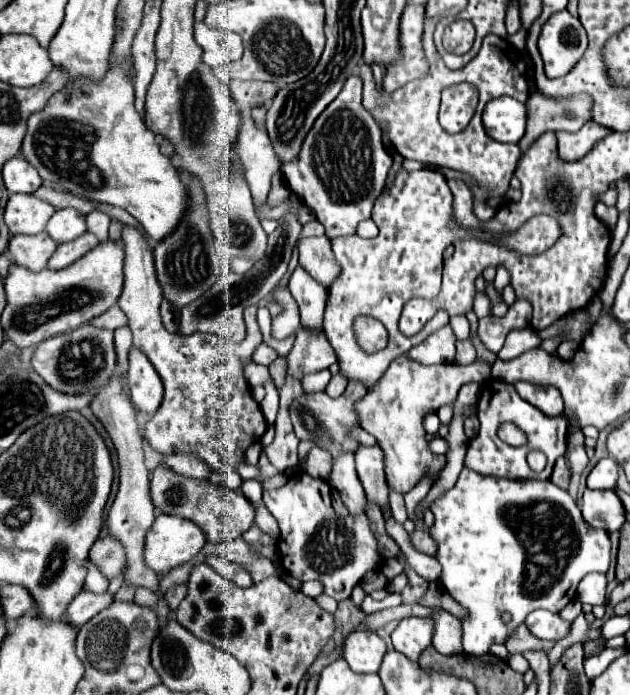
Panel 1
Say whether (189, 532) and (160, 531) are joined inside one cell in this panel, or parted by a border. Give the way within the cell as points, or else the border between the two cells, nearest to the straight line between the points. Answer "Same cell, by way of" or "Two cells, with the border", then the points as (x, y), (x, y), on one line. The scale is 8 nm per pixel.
Same cell, by way of (174, 532)

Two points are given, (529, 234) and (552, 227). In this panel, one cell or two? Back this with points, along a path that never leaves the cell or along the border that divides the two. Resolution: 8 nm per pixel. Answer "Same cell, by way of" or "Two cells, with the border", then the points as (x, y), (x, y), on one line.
Same cell, by way of (538, 227)

